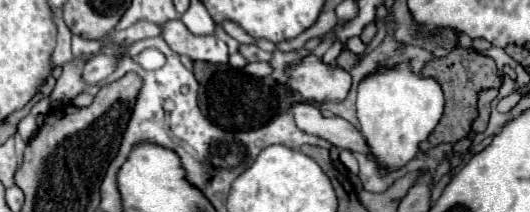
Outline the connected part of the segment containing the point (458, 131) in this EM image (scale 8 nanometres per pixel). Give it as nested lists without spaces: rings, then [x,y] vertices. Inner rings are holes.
[[[459,44],[447,54],[447,56],[441,56],[441,58],[433,58],[429,60],[421,74],[423,76],[433,76],[439,80],[439,84],[443,86],[443,92],[445,92],[445,116],[441,118],[441,122],[437,124],[437,128],[429,134],[429,138],[425,142],[421,142],[421,152],[427,152],[431,146],[437,146],[441,142],[457,142],[461,138],[465,138],[469,132],[471,132],[471,122],[477,118],[477,82],[473,82],[473,52],[471,48],[465,50],[461,48]],[[467,60],[469,60],[469,70],[467,70]]]

